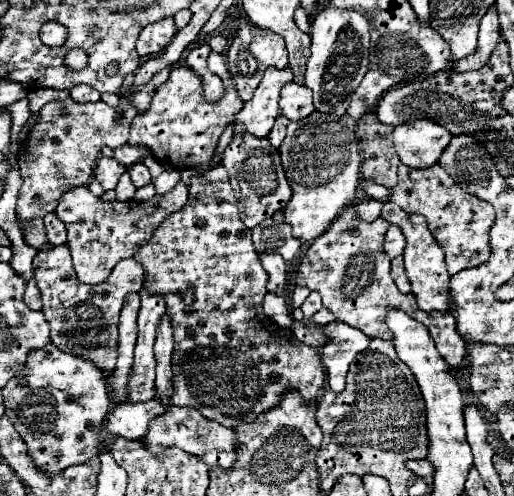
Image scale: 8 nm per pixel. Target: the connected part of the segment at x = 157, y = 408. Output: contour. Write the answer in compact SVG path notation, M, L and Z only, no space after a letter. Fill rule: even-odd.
M159 400L139 402L139 404L119 404L113 408L113 412L107 416L107 432L115 438L123 436L127 440L141 440L147 432L147 424L151 418L161 416L165 412L165 406L159 404Z

